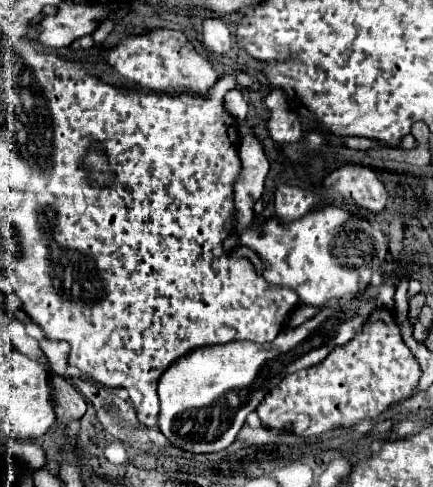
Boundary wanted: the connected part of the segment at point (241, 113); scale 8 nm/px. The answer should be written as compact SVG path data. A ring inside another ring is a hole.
M239 89L230 90L224 97L224 104L226 110L235 117L234 119L239 125L247 122L249 106L243 99L243 95L240 94Z

